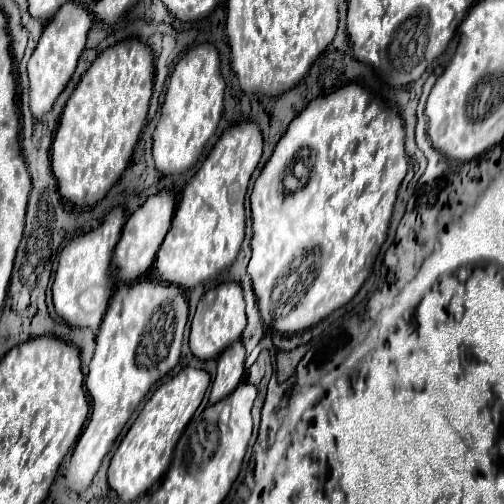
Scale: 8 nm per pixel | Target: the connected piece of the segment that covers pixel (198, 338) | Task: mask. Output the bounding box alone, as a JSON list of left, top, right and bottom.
[190,281,246,361]

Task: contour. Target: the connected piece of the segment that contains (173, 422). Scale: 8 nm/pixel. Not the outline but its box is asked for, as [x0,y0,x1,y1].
[108,367,210,503]

